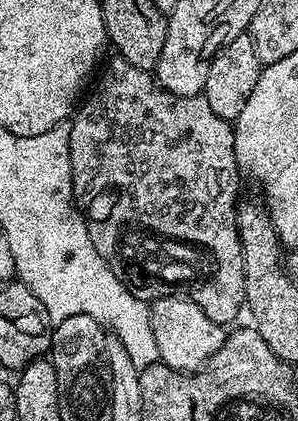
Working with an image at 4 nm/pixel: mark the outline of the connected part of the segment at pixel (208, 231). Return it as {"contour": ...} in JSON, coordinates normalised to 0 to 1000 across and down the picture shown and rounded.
{"contour":[[[396,133],[376,135],[376,147],[359,159],[342,159],[329,178],[332,197],[305,226],[289,226],[285,240],[248,264],[232,297],[232,361],[238,363],[238,425],[252,449],[252,485],[285,494],[285,525],[299,570],[312,570],[312,589],[366,627],[366,637],[396,660],[433,679],[450,698],[483,713],[547,708],[557,698],[597,698],[624,703],[658,717],[701,751],[708,765],[758,777],[802,743],[819,743],[829,705],[822,703],[822,637],[815,634],[815,601],[809,599],[809,570],[795,551],[795,523],[789,501],[805,477],[802,423],[809,406],[789,378],[789,311],[765,283],[728,276],[715,257],[701,257],[701,238],[678,223],[648,228],[594,228],[581,219],[547,211],[497,169],[473,162],[446,162],[433,143]]]}

